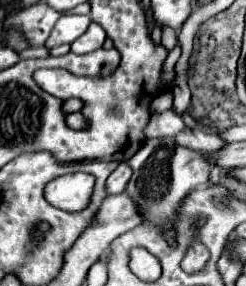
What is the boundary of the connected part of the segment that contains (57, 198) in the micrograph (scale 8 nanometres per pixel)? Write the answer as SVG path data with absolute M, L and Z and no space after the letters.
M76 172L58 176L52 182L48 182L44 196L52 206L60 210L80 212L88 206L92 188L94 188L94 176Z

